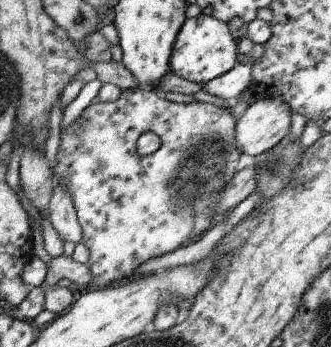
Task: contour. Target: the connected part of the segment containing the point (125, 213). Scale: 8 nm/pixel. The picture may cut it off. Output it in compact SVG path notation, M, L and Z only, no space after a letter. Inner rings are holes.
M138 86L135 90L125 90L114 102L101 102L98 99L82 111L82 114L69 126L60 130L60 147L55 160L57 165L52 170L55 172L55 183L61 182L69 194L72 195L76 206L77 218L83 231L83 244L89 249L89 268L91 268L91 280L100 288L105 288L111 284L118 284L124 280L138 277L137 268L151 258L161 257L167 253L174 252L179 248L189 246L199 240L203 232L209 230L211 221L218 218L217 200L219 194L228 187L229 182L237 174L239 156L242 154L234 144L235 125L237 120L231 114L229 108L220 108L211 103L194 100L189 103L176 103L164 99L153 88ZM144 132L155 132L162 139L162 146L149 156L141 156L137 152L137 140Z

